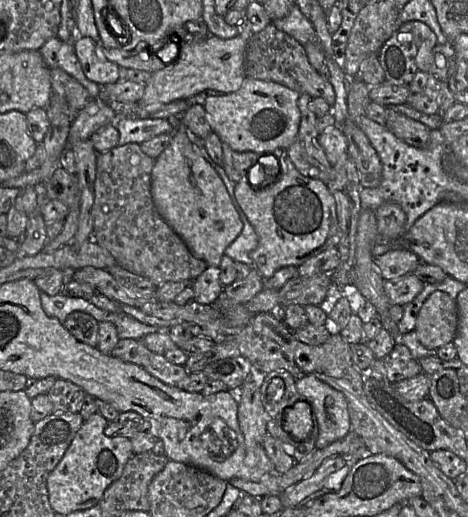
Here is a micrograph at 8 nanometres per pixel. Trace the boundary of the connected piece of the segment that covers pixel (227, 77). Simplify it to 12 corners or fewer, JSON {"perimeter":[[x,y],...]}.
{"perimeter":[[184,40],[151,73],[138,104],[153,112],[205,90],[237,91],[248,40]]}

